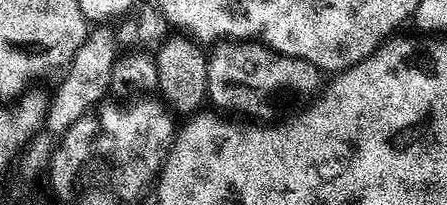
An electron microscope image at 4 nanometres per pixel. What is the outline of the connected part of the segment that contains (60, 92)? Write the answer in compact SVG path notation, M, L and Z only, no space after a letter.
M96 29L97 32L92 31L87 38L82 42L74 56L67 63L62 71L61 77L63 77L57 88L53 92L53 96L47 106L47 114L45 110L45 126L47 122L47 130L54 136L62 136L64 132L73 124L84 121L88 117L87 112L92 110L103 100L104 95L107 96L111 87L112 80L112 66L115 63L117 57L117 45L116 37L109 33L101 31L104 29Z

